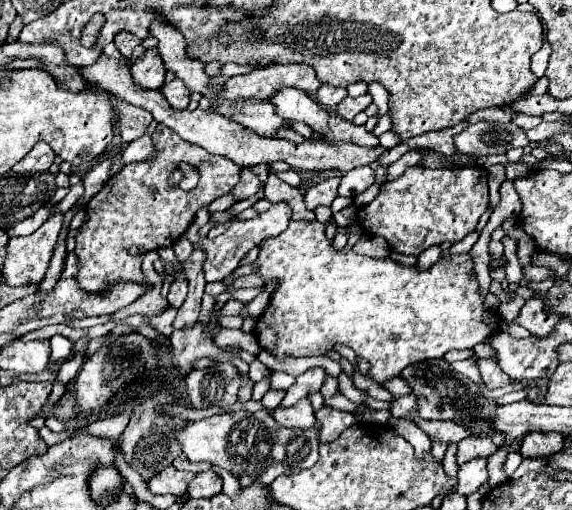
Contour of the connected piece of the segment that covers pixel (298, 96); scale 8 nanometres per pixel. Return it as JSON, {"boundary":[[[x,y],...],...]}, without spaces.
{"boundary":[[[281,89],[271,103],[277,107],[277,113],[291,121],[303,121],[313,131],[323,135],[323,141],[343,141],[365,147],[377,147],[379,141],[363,125],[355,125],[335,113],[321,109],[309,95],[299,89]]]}

